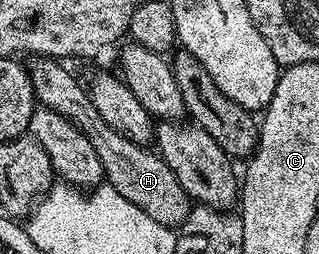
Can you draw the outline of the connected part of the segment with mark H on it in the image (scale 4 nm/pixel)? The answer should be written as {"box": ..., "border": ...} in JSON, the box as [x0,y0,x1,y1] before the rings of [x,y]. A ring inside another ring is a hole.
{"box":[27,55,191,229],"border":[[[34,55],[30,60],[32,61],[28,61],[27,67],[36,103],[40,107],[63,114],[78,130],[87,134],[105,171],[104,183],[119,190],[119,194],[123,194],[127,202],[135,202],[135,206],[139,206],[143,214],[155,218],[155,222],[172,229],[184,224],[191,201],[187,190],[179,186],[179,178],[171,174],[171,166],[167,166],[167,162],[163,162],[163,158],[152,147],[131,142],[131,138],[123,138],[123,134],[111,130],[111,126],[107,126],[107,122],[99,118],[99,110],[95,110],[83,84],[61,65],[64,63],[60,59]]]}

